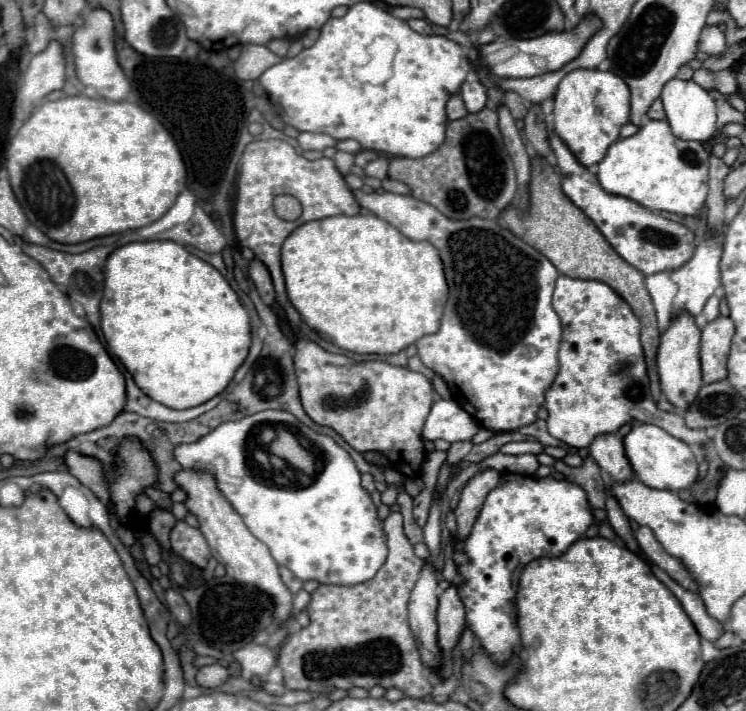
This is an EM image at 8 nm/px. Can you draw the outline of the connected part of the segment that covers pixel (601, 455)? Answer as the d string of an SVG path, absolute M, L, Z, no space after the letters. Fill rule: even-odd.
M599 435L591 443L589 453L615 483L625 483L633 477L631 463L627 463L627 455L623 455L623 441L617 435Z

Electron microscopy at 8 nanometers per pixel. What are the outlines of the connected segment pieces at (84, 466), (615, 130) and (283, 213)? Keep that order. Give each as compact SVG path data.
M69 451L65 455L65 463L69 467L69 473L75 475L85 487L89 487L105 505L109 505L109 483L103 475L101 463L97 459L79 455L75 451Z
M575 69L563 77L555 91L553 129L577 161L589 167L599 163L609 145L619 139L619 129L629 121L629 113L629 87L619 75L597 69Z
M279 195L273 205L275 205L275 213L285 221L295 221L301 215L301 205L291 195Z

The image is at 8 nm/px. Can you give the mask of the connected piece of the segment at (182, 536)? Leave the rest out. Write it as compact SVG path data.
M177 521L177 525L173 527L171 547L177 555L181 555L185 561L189 561L199 569L205 569L211 557L211 549L205 537L201 535L201 531L195 527L189 527L185 521Z

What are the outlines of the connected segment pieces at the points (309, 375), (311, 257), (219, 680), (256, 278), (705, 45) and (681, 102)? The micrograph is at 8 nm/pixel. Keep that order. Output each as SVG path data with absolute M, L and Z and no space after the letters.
M305 339L297 341L295 371L305 413L315 423L335 429L353 449L361 453L381 451L391 459L399 473L417 477L425 459L421 429L433 405L431 381L421 373L383 361L363 361L349 367L337 367L319 363L317 355L321 355L319 345Z
M337 215L337 217L325 217L325 219L317 219L317 221L309 221L309 223L299 225L283 243L281 267L283 267L287 297L289 297L291 305L297 309L297 313L301 315L301 319L313 331L317 331L325 341L329 341L329 343L345 349L345 351L353 351L353 353L361 353L361 355L399 353L405 347L409 347L411 343L415 343L417 339L421 339L423 335L435 333L439 329L439 321L441 321L441 315L443 315L443 309L447 303L447 295L449 295L439 251L435 247L431 247L431 243L427 243L427 241L407 239L403 233L399 233L395 227L391 227L387 221L379 219L377 215L353 215L353 217Z
M219 663L205 665L197 673L197 683L201 687L205 687L205 689L215 689L215 687L223 685L227 679L229 679L229 671L223 665L219 665Z
M253 259L253 261L249 263L249 277L251 277L251 281L255 283L255 287L257 287L259 295L261 295L261 299L263 299L263 303L271 305L271 303L275 301L273 281L271 281L271 275L269 275L267 267L265 267L259 259Z
M705 25L699 39L699 51L707 55L723 55L727 51L725 33L719 29L719 25Z
M671 79L661 91L661 101L663 101L663 109L667 113L667 121L669 121L675 137L687 139L687 141L701 141L701 143L709 141L713 137L715 123L717 123L715 99L703 87L699 87L695 81Z

